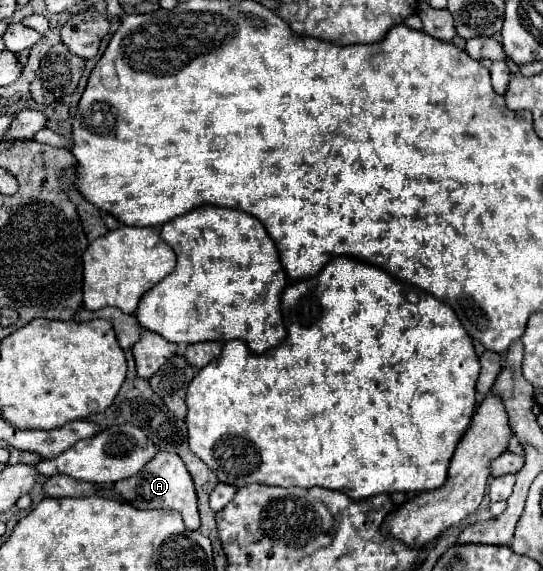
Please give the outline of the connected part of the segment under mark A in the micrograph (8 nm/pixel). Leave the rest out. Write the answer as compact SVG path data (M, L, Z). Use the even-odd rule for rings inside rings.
M158 450L154 460L150 460L150 464L146 464L146 468L142 468L142 472L138 472L138 476L132 476L130 480L116 482L114 492L118 496L122 496L126 502L130 502L134 508L140 508L140 510L148 510L148 508L178 510L184 518L186 528L192 528L192 530L200 528L200 516L198 516L198 506L196 506L198 500L196 500L194 482L190 478L184 462L180 460L180 456L174 454L174 452Z

